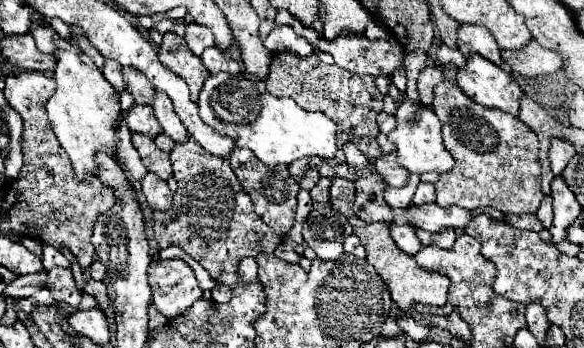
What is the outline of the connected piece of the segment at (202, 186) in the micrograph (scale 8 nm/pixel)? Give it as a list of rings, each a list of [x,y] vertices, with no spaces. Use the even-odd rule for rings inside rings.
[[[189,137],[187,141],[175,145],[171,153],[171,163],[173,163],[173,175],[177,179],[177,191],[173,197],[173,207],[169,211],[153,211],[153,231],[157,249],[167,249],[169,245],[185,249],[197,263],[201,263],[203,269],[209,271],[213,281],[233,289],[239,283],[237,265],[241,263],[241,259],[257,257],[261,253],[261,247],[277,247],[279,239],[261,221],[261,217],[257,217],[253,203],[241,189],[241,183],[235,177],[233,169],[229,167],[229,161],[205,153],[205,149],[201,149],[201,145],[197,145],[197,141]]]

